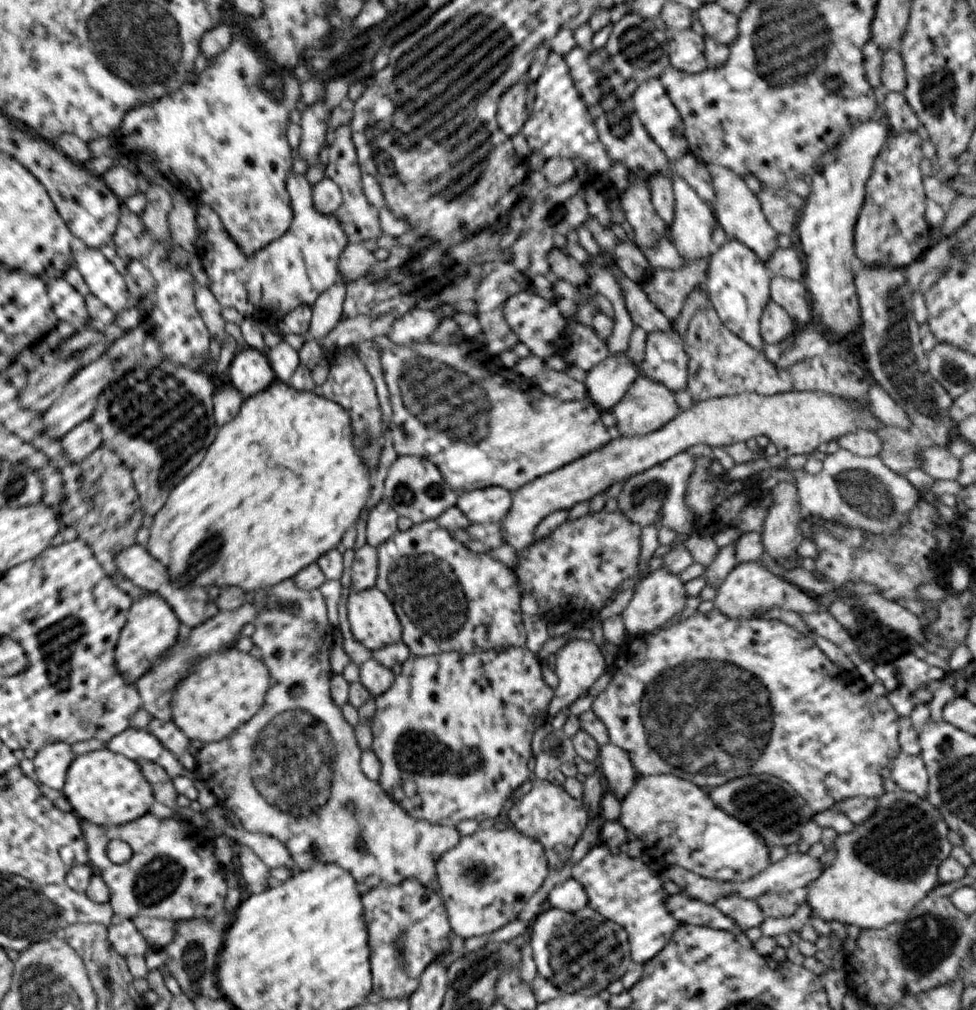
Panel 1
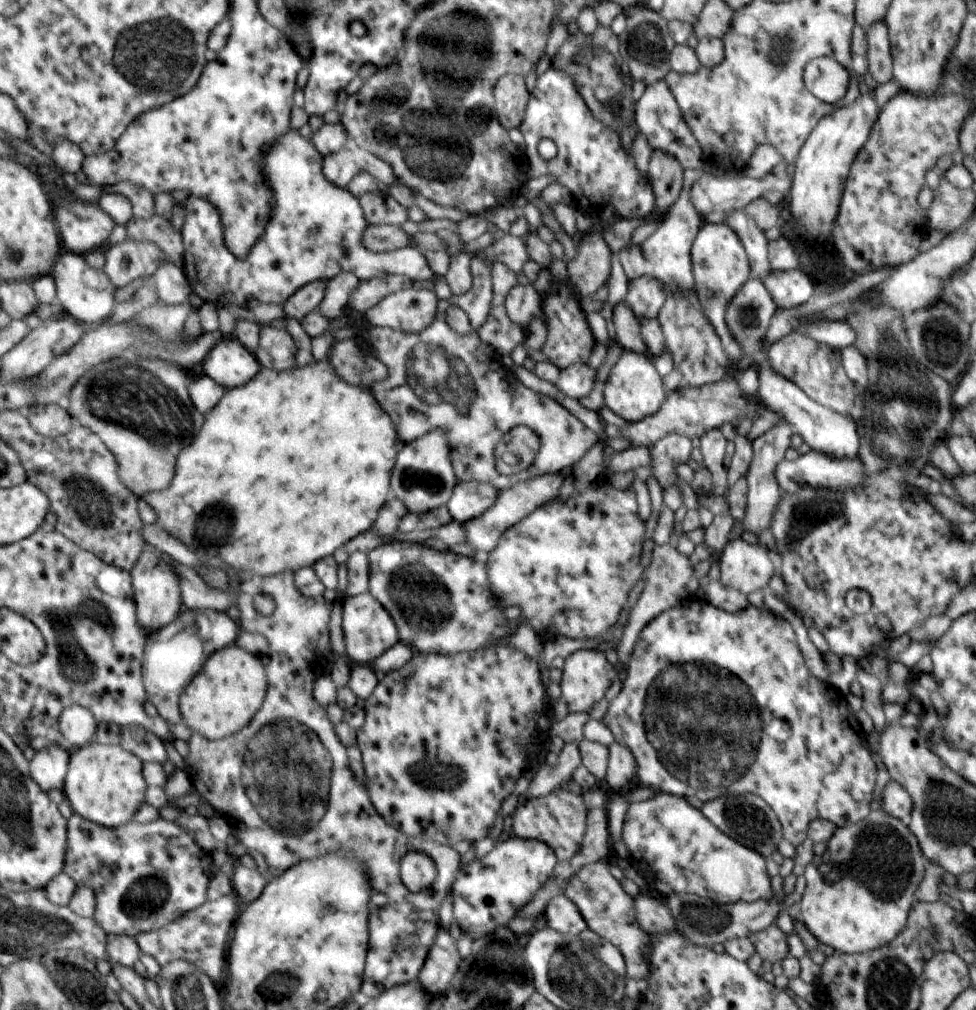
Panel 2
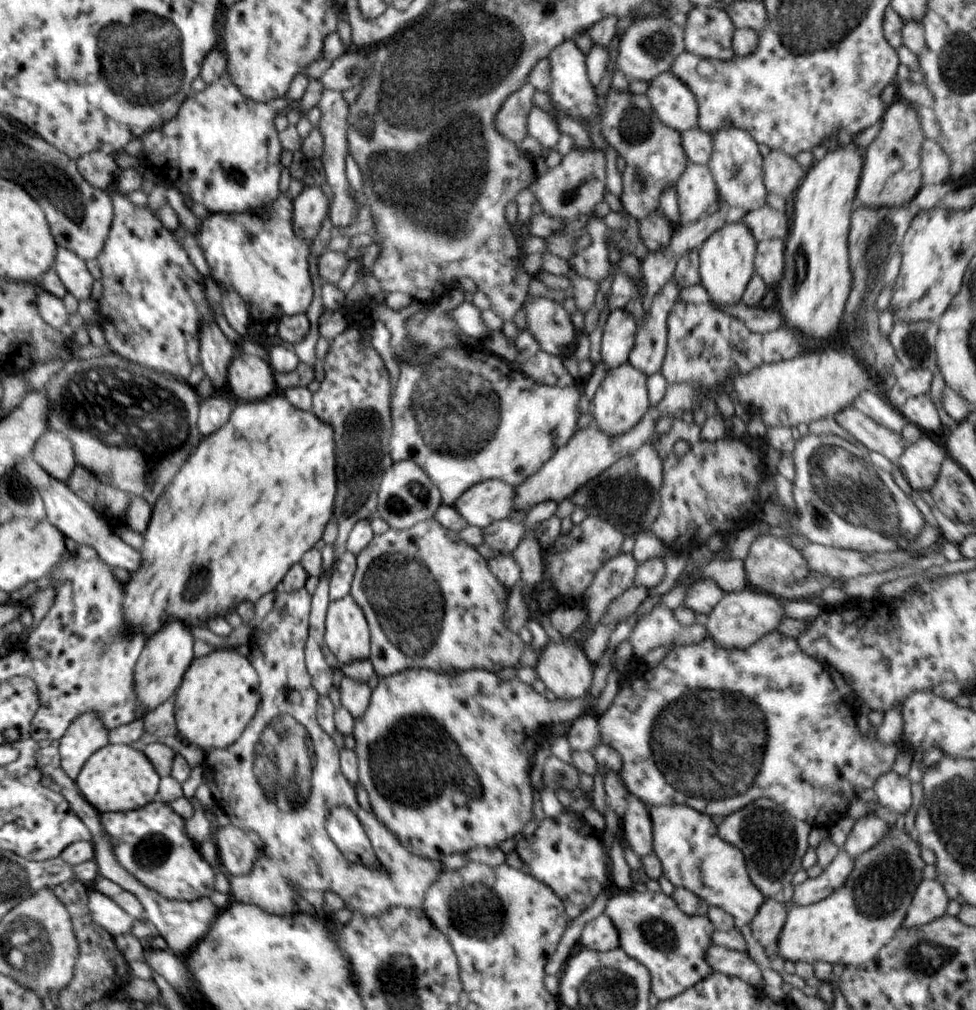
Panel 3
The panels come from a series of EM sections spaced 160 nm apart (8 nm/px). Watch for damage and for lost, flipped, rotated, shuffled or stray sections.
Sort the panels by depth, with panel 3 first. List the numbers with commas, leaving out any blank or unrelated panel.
3, 1, 2

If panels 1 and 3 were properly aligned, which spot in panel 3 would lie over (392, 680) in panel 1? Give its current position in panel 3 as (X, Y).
(363, 688)

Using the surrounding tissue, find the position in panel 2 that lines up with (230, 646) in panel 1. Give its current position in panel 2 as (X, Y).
(231, 644)

